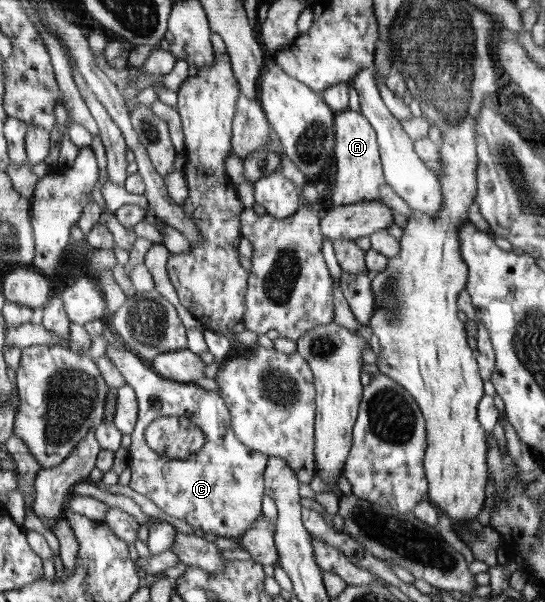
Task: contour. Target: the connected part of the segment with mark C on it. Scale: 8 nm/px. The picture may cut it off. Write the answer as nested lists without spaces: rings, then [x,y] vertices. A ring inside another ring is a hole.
[[[108,342],[105,356],[120,370],[120,374],[126,380],[126,385],[135,391],[139,402],[138,418],[135,429],[131,434],[131,444],[129,446],[131,480],[128,485],[130,488],[143,494],[146,498],[150,498],[166,514],[186,520],[194,529],[201,528],[204,533],[215,534],[226,539],[244,535],[246,530],[252,528],[254,521],[260,517],[260,512],[262,512],[262,496],[264,496],[265,483],[264,468],[267,468],[266,464],[268,464],[266,454],[244,446],[236,438],[236,434],[232,430],[231,412],[228,411],[226,403],[223,402],[217,392],[203,390],[195,382],[184,383],[166,379],[133,352],[127,349],[120,350],[112,342]],[[166,415],[190,419],[204,433],[204,437],[206,437],[205,447],[200,448],[194,454],[190,454],[188,458],[168,458],[168,456],[162,456],[162,454],[154,452],[146,444],[144,431],[153,420]]]

